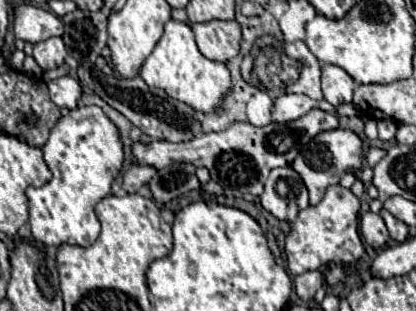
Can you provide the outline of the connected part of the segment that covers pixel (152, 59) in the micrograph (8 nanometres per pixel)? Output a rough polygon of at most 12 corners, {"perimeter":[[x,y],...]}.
{"perimeter":[[173,18],[139,76],[199,112],[231,88]]}

